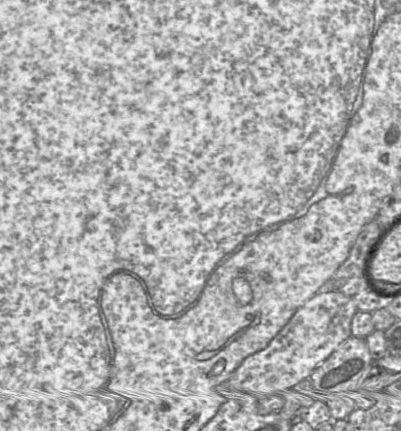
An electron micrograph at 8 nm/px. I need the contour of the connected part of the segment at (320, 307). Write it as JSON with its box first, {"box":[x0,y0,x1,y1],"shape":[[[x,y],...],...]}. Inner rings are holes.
{"box":[221,291,357,398],"shape":[[[339,291],[318,292],[295,312],[266,348],[245,358],[229,379],[221,385],[229,390],[244,392],[254,398],[256,395],[248,391],[276,395],[274,393],[291,390],[297,383],[307,379],[326,358],[351,337],[351,321],[357,311],[352,298]]]}

